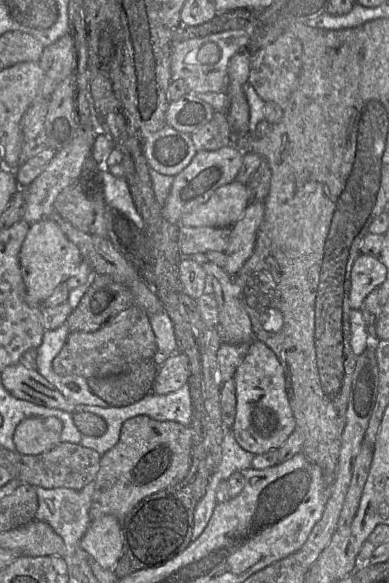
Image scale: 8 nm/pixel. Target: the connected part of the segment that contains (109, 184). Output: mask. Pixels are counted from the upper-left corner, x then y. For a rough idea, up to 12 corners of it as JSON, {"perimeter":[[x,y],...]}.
{"perimeter":[[106,161],[98,165],[106,205],[123,212],[144,231],[126,179],[111,174]]}

